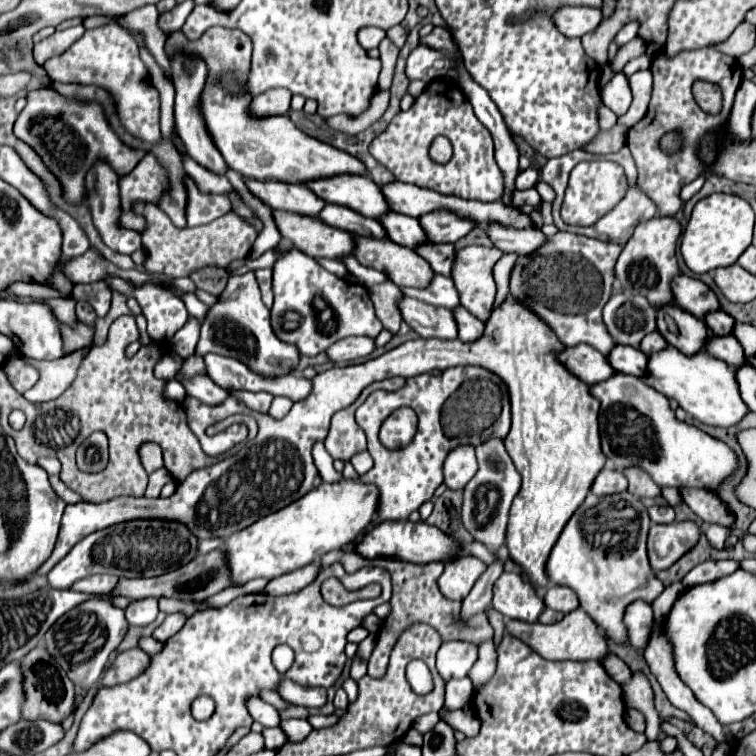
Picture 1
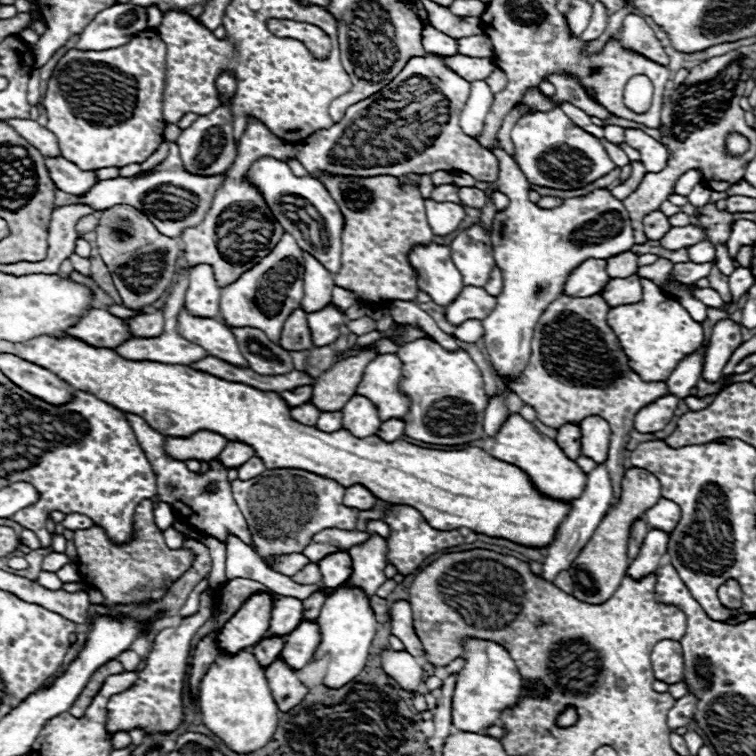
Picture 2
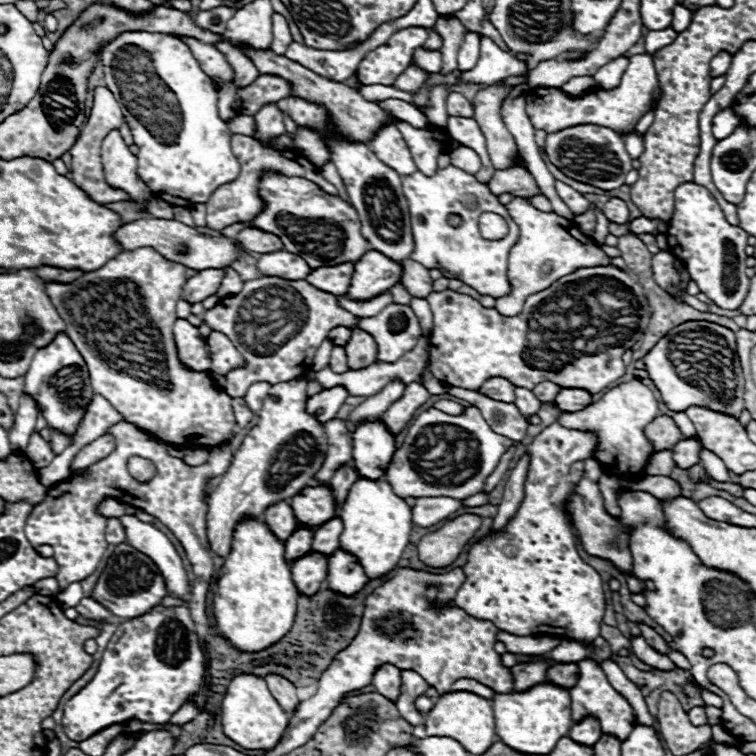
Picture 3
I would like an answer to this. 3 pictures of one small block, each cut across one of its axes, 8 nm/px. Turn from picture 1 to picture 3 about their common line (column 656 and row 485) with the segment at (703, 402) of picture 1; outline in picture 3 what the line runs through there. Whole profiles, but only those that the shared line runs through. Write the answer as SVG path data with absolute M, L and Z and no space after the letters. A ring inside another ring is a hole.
M362 480L354 482L350 488L350 496L346 504L338 510L338 516L344 522L344 530L340 536L340 548L354 554L362 560L362 568L368 578L380 578L388 574L400 560L404 548L408 546L412 532L412 508L404 498L396 496L386 480Z

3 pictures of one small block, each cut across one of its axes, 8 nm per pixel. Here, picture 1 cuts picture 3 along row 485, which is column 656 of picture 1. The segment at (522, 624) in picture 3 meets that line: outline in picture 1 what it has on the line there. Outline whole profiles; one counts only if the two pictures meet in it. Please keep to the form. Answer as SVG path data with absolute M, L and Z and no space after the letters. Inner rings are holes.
M694 522L652 524L648 534L648 558L654 572L670 568L684 552L698 542L698 528Z

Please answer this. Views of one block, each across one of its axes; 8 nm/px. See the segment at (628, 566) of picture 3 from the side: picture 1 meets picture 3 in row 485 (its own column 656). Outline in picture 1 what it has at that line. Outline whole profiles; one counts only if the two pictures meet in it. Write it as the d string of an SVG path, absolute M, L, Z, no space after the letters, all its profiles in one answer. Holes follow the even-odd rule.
M628 490L612 496L592 496L588 494L586 500L578 506L574 516L564 526L558 542L554 544L548 562L546 562L546 576L550 584L568 586L576 592L580 600L580 608L592 616L592 620L616 642L626 640L626 628L622 624L624 608L642 598L644 602L654 602L664 584L654 576L648 556L646 556L646 536L650 528L650 516L646 506ZM598 534L600 538L610 538L608 544L594 544L590 538ZM614 534L622 534L622 540L614 542Z

